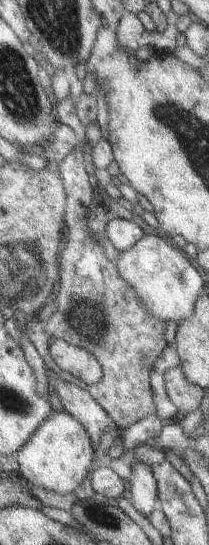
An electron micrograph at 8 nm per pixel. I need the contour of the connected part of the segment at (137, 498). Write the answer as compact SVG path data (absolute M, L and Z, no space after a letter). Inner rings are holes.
M133 462L129 475L129 501L146 518L158 508L157 481L147 463Z

